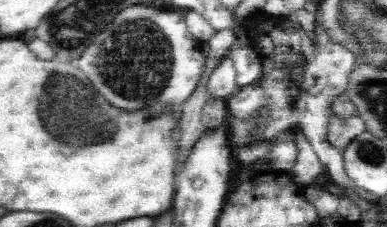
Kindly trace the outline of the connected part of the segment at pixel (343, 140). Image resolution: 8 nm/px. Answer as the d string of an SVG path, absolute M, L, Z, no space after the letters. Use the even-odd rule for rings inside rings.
M332 112L328 124L328 141L332 146L340 150L346 148L352 140L356 139L360 134L367 132L366 123L360 115L352 115L349 117L338 117Z

